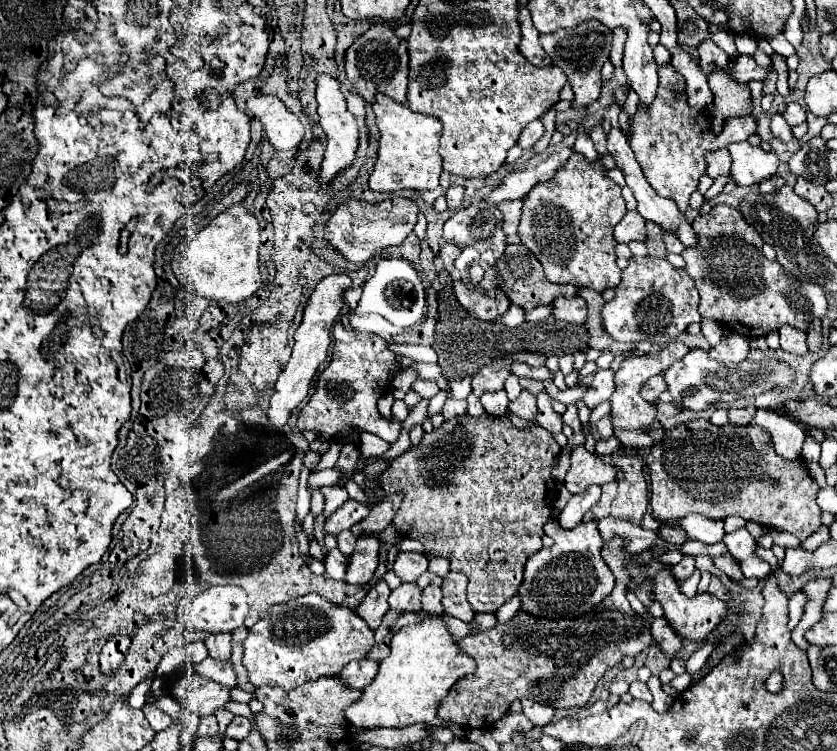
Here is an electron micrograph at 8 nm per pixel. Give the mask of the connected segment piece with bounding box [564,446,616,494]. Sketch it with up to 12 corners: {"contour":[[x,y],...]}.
{"contour":[[584,446],[570,454],[566,488],[572,494],[590,484],[614,480],[616,468]]}

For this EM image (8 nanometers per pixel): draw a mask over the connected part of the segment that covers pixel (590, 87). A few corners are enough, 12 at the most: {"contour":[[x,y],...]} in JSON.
{"contour":[[598,20],[540,34],[564,70],[576,104],[592,104],[602,88],[612,30]]}

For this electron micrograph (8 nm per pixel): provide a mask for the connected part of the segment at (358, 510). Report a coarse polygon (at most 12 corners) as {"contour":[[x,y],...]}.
{"contour":[[348,498],[324,530],[338,534],[350,530],[370,514],[370,506]]}

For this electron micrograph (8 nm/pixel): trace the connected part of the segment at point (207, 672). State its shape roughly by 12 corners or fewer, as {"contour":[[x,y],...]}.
{"contour":[[212,660],[196,664],[200,676],[212,678],[228,688],[238,684],[230,660]]}

